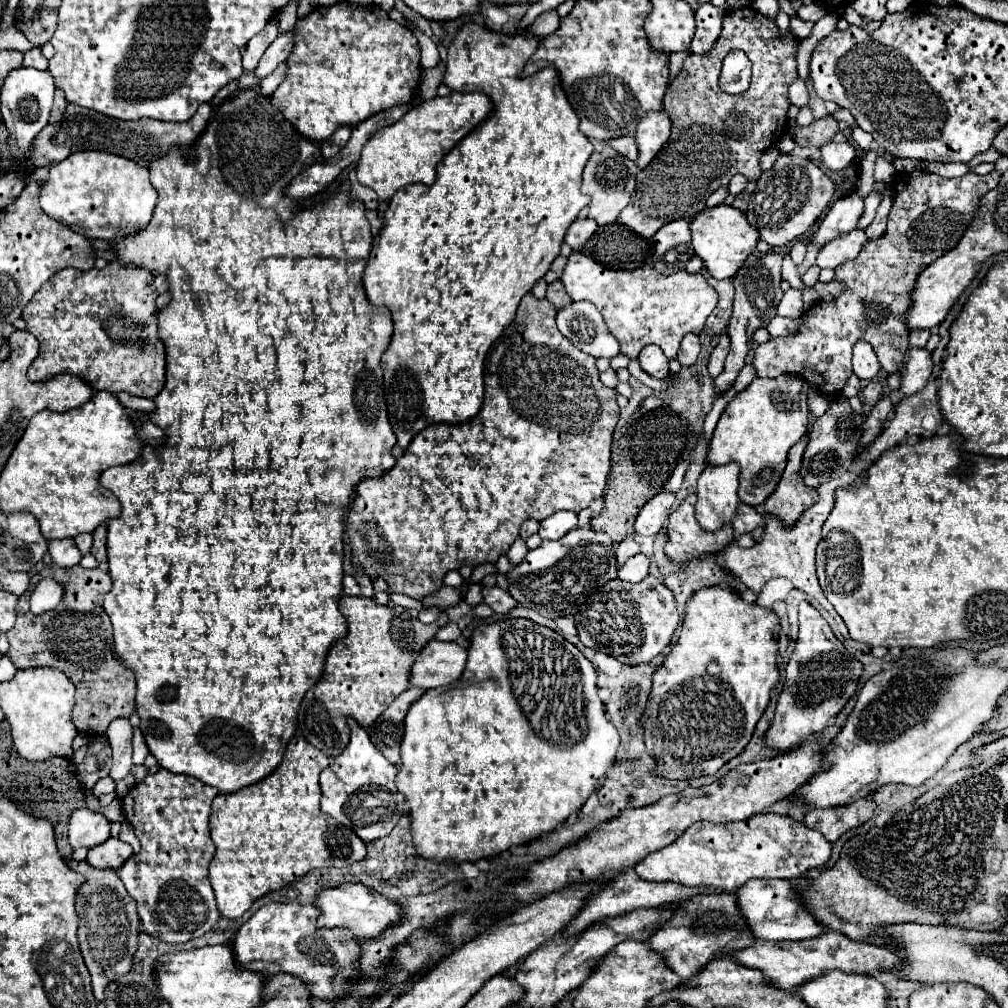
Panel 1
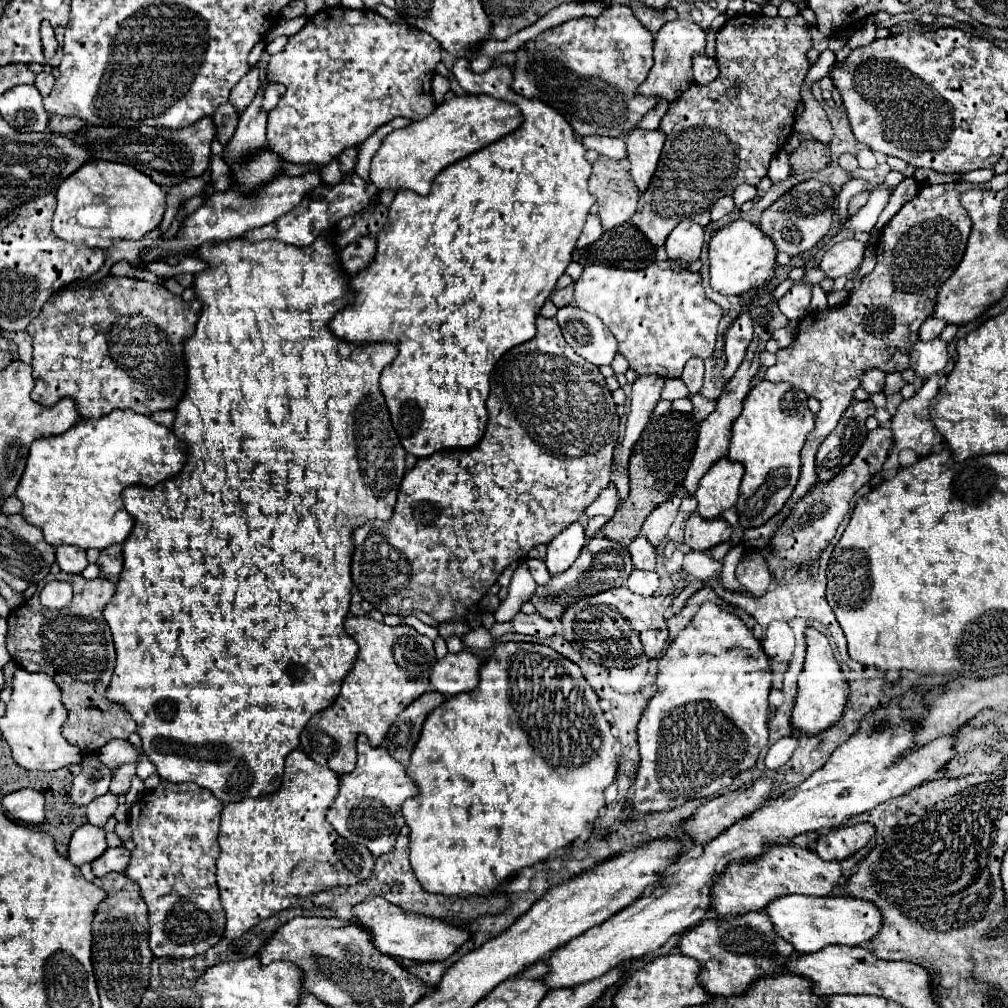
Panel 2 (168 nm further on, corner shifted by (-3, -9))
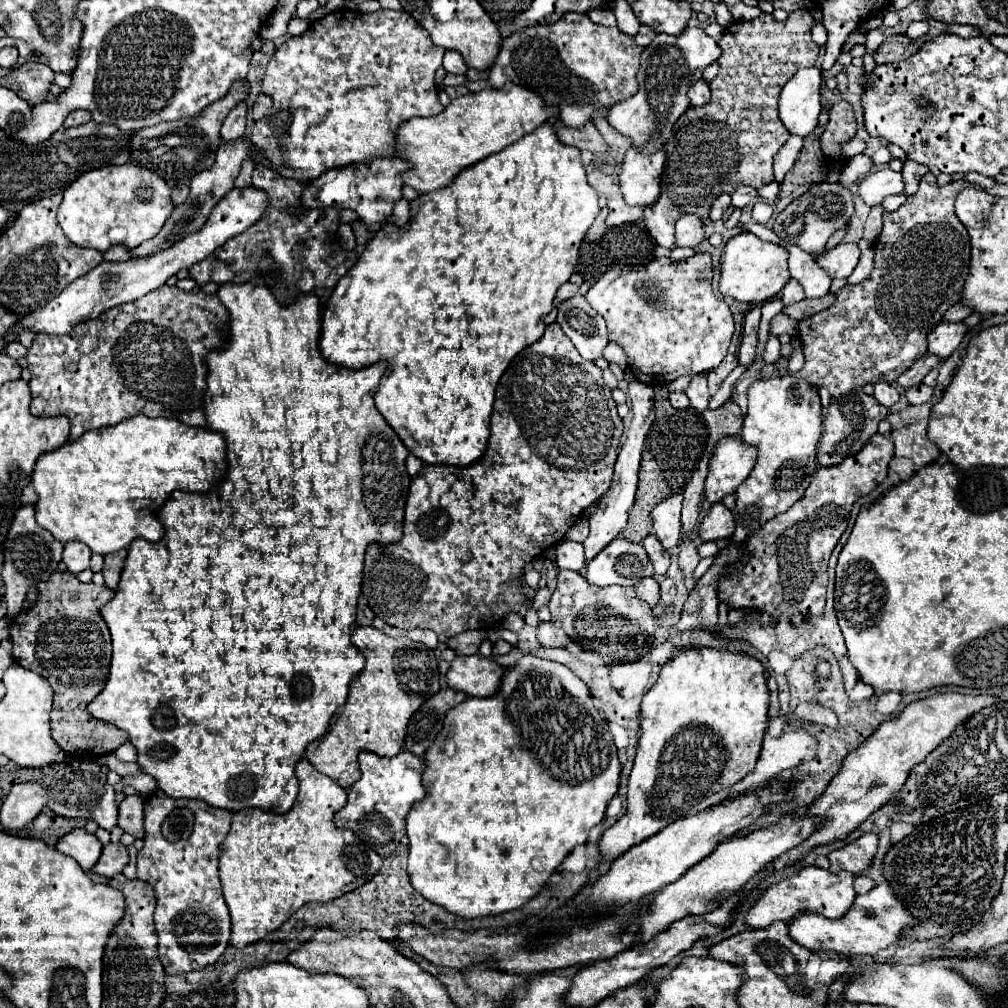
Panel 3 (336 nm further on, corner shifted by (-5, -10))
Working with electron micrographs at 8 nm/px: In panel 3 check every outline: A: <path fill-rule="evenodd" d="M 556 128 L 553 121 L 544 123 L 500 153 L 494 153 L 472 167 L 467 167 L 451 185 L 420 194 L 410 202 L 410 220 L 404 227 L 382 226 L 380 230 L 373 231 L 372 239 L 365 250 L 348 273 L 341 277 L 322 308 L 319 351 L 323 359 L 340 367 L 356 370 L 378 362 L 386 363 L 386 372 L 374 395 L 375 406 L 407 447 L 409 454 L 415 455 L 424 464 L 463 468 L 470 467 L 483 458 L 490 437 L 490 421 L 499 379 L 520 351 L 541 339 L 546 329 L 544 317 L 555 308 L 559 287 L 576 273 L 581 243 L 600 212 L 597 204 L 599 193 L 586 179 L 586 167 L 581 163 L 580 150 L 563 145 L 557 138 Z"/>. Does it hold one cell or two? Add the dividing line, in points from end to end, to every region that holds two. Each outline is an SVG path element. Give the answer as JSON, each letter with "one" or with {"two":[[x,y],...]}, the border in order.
{"A":"one"}

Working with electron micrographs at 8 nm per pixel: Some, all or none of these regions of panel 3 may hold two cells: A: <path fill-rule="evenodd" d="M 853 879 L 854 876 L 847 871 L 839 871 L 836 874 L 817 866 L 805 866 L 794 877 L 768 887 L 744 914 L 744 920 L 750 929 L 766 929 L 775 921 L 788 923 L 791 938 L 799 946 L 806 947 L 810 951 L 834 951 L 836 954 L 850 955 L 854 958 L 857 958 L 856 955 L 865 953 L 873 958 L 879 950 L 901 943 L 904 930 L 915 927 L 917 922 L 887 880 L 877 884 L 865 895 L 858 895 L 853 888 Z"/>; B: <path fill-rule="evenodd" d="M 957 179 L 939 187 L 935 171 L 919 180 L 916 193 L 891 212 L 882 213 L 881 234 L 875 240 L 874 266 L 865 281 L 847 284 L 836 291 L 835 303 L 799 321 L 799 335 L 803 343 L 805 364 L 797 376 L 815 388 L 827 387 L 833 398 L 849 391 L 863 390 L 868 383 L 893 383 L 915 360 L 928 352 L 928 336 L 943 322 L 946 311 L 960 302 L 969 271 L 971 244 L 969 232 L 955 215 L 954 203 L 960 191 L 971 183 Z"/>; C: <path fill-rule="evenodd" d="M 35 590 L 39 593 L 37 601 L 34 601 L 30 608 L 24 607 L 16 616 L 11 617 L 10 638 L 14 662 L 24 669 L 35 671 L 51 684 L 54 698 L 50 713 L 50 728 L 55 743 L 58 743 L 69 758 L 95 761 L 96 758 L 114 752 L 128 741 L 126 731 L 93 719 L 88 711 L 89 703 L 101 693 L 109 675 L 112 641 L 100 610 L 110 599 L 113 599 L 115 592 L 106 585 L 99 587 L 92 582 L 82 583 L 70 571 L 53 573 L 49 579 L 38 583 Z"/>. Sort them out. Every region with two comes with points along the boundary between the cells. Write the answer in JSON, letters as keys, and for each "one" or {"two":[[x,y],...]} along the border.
{"A":{"two":[[857,894],[850,908],[839,918],[831,919],[814,911],[804,911],[787,922]]},"B":"one","C":"one"}

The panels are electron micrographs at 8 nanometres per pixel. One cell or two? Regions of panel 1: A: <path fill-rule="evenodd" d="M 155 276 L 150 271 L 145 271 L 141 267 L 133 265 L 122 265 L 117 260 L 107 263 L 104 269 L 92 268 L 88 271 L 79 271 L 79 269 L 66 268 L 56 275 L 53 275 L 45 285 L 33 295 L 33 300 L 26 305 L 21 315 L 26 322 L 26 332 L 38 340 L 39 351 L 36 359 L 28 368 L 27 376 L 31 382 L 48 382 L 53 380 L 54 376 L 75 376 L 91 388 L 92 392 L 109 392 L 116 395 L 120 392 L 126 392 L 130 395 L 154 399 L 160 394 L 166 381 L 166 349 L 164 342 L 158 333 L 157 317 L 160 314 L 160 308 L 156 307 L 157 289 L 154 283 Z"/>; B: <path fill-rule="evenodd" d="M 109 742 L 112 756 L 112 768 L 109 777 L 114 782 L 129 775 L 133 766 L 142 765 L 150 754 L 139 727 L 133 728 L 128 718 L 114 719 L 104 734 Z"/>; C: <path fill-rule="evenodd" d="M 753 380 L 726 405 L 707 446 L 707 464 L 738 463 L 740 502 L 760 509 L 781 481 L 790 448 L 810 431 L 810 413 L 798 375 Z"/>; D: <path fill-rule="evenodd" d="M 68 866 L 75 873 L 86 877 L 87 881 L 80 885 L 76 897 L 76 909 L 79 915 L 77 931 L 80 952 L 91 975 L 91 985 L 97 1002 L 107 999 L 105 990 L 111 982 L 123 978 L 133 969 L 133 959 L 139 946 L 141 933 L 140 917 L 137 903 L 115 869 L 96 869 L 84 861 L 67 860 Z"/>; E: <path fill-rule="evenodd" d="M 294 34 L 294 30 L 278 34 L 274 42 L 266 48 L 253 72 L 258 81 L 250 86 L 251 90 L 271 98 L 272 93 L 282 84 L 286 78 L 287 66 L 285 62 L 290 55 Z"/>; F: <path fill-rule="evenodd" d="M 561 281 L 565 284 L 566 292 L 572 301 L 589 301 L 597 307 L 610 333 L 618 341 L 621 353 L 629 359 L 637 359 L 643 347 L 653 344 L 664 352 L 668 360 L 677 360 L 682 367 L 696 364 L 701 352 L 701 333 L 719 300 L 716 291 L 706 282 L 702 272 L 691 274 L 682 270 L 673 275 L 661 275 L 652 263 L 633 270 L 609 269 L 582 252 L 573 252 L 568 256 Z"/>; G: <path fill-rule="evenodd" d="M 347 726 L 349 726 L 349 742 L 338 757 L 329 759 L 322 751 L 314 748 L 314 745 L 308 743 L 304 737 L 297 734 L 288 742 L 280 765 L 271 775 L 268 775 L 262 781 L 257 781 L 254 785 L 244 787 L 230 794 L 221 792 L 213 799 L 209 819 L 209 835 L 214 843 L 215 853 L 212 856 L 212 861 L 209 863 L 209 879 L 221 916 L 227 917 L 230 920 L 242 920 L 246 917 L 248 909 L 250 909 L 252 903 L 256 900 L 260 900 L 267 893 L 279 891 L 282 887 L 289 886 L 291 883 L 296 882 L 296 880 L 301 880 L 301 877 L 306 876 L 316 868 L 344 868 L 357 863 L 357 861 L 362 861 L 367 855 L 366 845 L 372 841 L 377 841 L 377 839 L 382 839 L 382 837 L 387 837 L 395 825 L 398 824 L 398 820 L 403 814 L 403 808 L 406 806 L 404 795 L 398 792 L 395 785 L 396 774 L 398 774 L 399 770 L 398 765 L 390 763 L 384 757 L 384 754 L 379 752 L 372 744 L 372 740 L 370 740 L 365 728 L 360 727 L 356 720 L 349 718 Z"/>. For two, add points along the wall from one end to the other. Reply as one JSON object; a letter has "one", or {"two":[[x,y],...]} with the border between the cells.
{"A":"one","B":{"two":[[133,728],[131,737],[131,761],[133,763]]},"C":"one","D":"one","E":{"two":[[284,63],[282,62],[260,82],[259,91]]},"F":{"two":[[699,336],[689,332],[681,339],[676,354],[677,359]]},"G":{"two":[[330,759],[318,775],[320,809],[339,823],[348,826],[366,844]]}}

